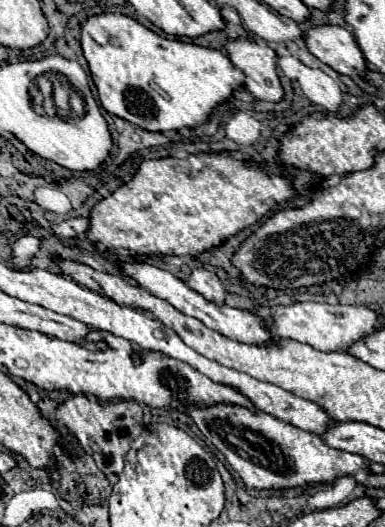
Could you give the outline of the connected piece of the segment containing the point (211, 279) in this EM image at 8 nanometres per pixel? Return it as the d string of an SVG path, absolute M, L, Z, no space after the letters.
M196 268L192 274L190 274L190 280L188 280L188 286L202 294L206 300L214 302L214 304L224 304L224 288L218 280L216 274L212 274L210 270L206 268Z

